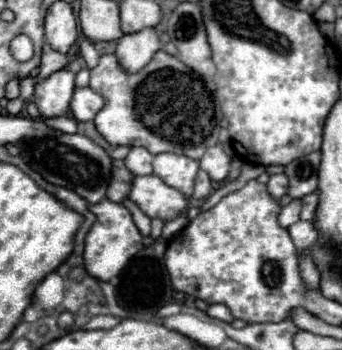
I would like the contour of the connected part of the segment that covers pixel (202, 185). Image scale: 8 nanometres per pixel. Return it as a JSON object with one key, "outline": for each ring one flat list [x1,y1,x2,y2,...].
{"outline":[[198,171,196,175,196,183,194,183,194,199,206,199,210,193,212,193,212,181,208,177,206,171]]}

